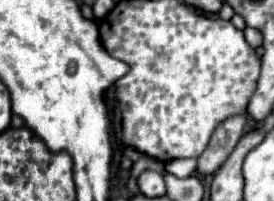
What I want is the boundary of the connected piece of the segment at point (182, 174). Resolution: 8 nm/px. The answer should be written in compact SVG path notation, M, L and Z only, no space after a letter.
M176 158L176 160L168 160L166 162L166 172L178 176L178 178L188 178L196 172L198 160L196 158Z

